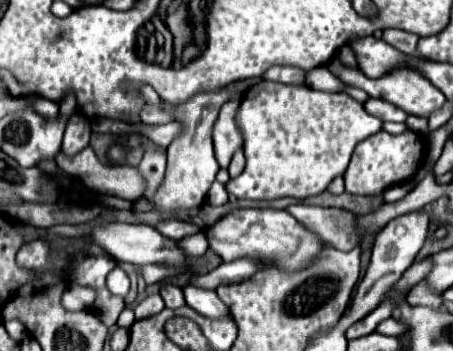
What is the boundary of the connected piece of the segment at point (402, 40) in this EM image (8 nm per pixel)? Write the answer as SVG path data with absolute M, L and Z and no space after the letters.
M384 29L384 37L382 37L388 45L396 47L400 53L416 57L416 59L424 59L418 55L416 51L416 43L418 43L418 35L416 33L408 33L402 29Z

